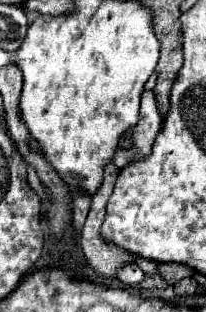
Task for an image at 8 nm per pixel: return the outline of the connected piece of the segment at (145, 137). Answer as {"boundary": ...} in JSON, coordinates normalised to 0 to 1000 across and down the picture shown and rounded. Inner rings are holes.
{"boundary":[[[704,292],[684,311],[684,362],[675,362],[665,401],[578,446],[578,465],[568,465],[568,484],[549,503],[558,535],[587,542],[587,535],[626,529],[636,516],[665,516],[665,510],[723,497],[752,433],[782,413],[782,388],[791,388],[791,375],[762,349],[743,292]]]}

